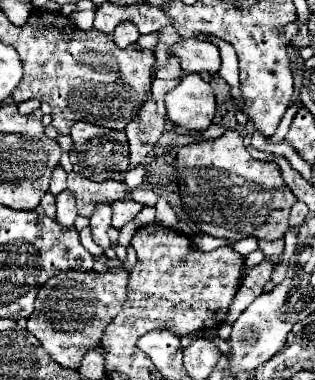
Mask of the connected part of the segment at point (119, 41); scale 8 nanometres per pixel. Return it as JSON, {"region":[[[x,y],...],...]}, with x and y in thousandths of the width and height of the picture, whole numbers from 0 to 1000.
{"region":[[[387,55],[387,61],[375,61],[375,71],[362,76],[362,108],[368,108],[368,118],[381,118],[381,124],[406,124],[406,118],[425,118],[432,108],[438,108],[438,97],[444,97],[444,82],[438,82],[438,71],[419,61],[419,55]]]}

